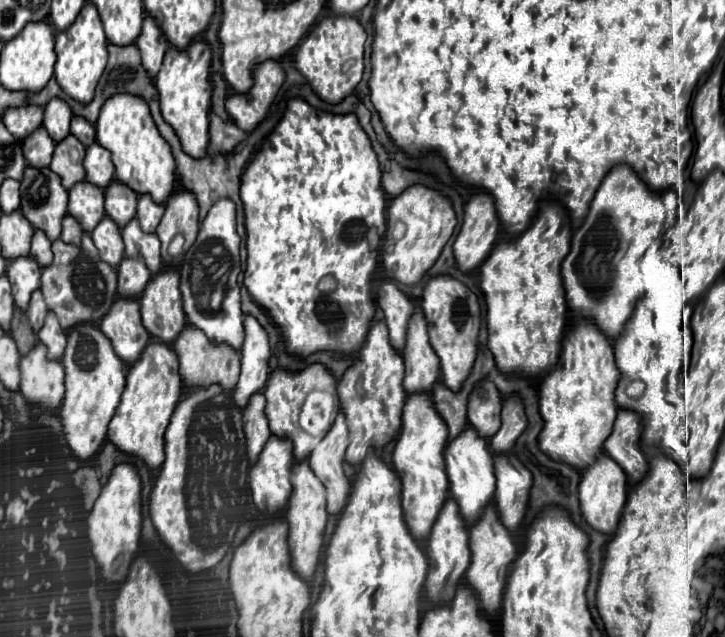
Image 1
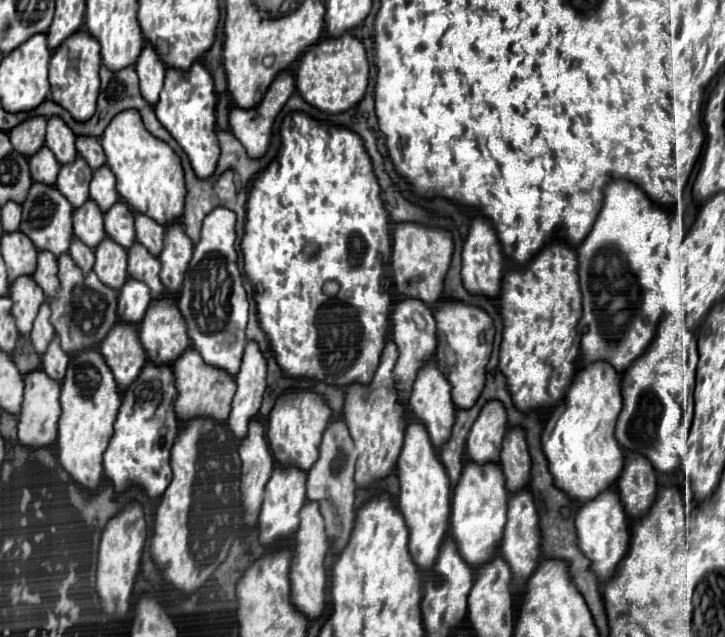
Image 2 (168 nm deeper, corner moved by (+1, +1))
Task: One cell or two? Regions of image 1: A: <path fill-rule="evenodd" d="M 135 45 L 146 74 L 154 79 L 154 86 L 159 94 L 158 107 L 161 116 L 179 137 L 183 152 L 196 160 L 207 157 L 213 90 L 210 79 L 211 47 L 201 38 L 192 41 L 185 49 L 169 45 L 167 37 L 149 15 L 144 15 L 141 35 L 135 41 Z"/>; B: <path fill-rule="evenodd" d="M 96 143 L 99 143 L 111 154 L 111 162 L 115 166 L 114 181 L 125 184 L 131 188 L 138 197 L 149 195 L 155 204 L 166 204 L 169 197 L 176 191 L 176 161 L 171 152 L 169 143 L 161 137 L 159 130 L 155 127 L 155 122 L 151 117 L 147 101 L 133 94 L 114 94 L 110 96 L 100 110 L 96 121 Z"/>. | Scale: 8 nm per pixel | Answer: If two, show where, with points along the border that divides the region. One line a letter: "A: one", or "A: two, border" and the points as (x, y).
A: two, border (170, 45), (164, 53), (155, 78)
B: one

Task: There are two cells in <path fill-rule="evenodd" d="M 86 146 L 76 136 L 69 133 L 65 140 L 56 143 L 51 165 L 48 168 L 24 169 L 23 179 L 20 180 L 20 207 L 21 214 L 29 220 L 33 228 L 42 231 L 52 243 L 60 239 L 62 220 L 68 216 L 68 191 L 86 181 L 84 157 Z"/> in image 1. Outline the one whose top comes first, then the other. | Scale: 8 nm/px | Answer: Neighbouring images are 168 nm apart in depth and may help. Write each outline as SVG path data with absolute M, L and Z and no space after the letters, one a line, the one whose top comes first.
M69 133L65 140L56 143L53 159L48 168L59 176L62 180L61 184L67 191L71 190L75 184L86 181L85 155L86 146L83 146L73 134Z
M49 168L24 169L23 179L20 180L21 214L29 220L33 228L42 231L52 243L60 239L62 220L68 216L68 191L61 184L62 180Z

